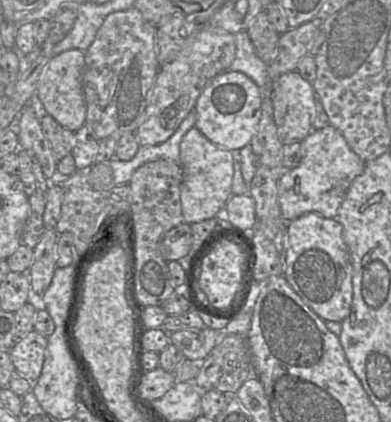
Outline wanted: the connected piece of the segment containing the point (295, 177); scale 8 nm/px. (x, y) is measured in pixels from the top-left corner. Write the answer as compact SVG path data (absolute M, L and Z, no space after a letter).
M330 124L312 130L301 142L301 154L299 165L285 170L278 181L282 219L290 222L310 212L325 218L336 218L352 181L364 171L366 163L351 150L341 132Z

